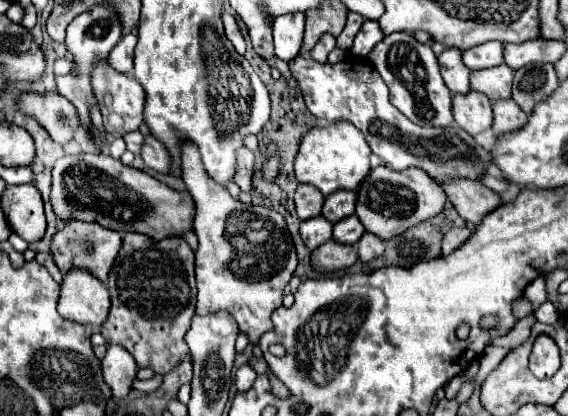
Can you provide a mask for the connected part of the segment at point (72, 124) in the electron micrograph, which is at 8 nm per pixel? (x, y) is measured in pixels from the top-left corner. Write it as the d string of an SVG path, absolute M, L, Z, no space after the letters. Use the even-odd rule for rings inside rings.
M22 93L18 97L18 111L22 115L34 117L40 127L48 131L52 141L60 145L70 143L74 139L76 129L80 129L76 107L72 107L72 103L68 103L68 99L58 93Z

